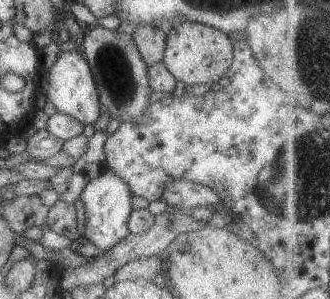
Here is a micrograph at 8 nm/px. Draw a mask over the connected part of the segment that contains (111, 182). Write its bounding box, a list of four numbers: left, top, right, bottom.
[79,169,132,251]

